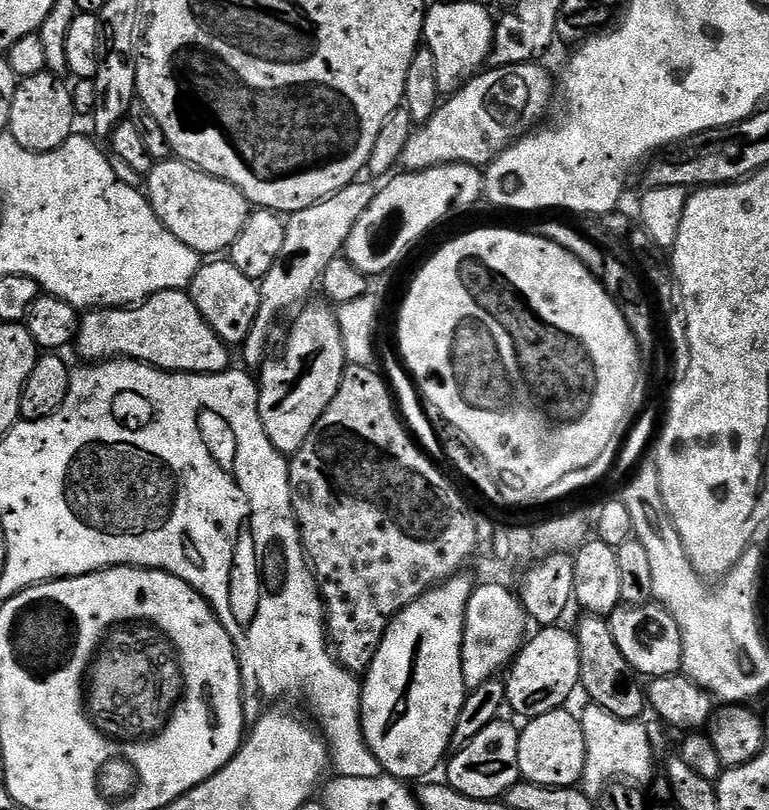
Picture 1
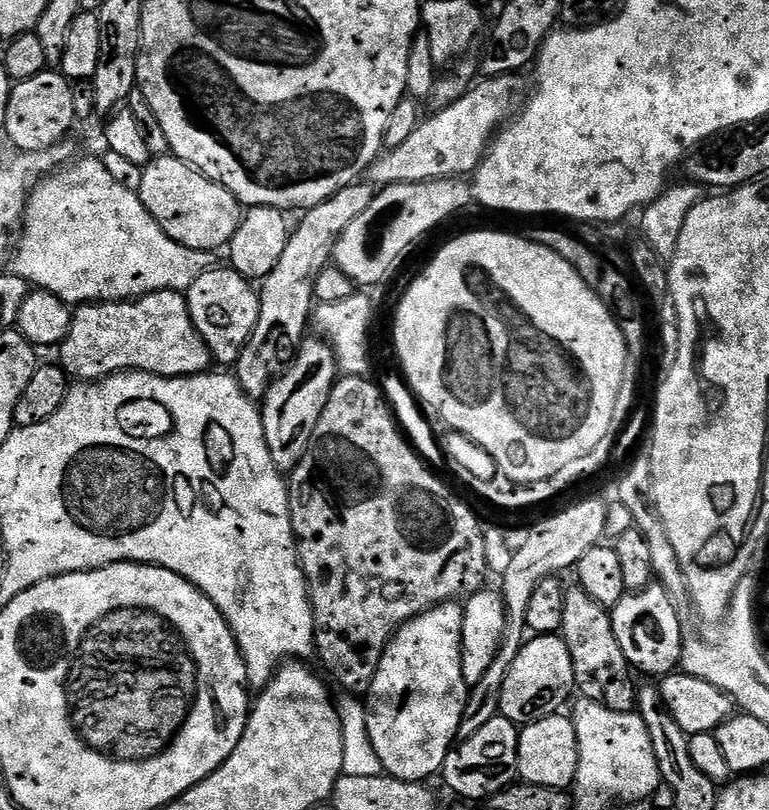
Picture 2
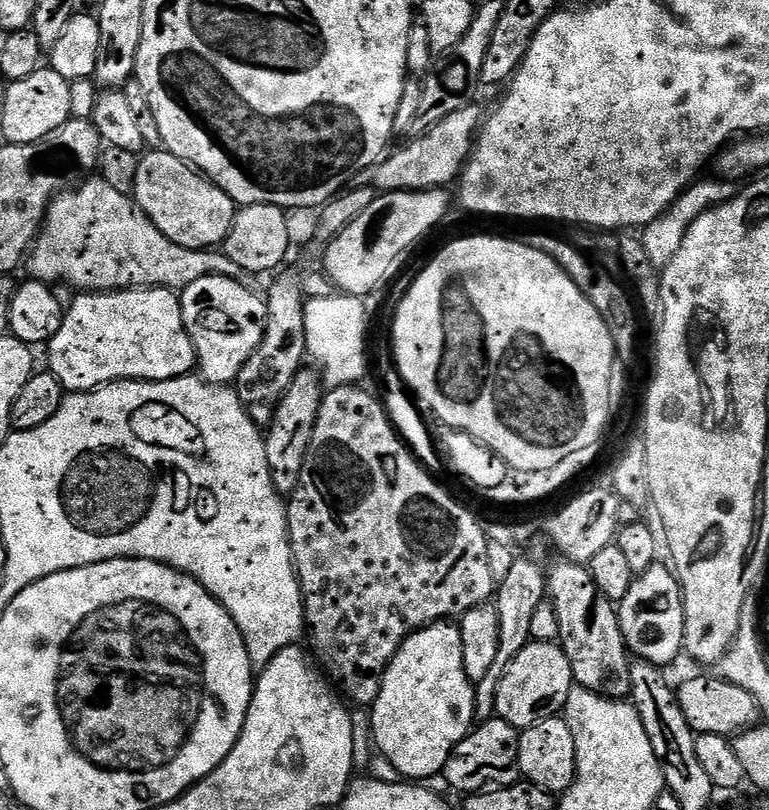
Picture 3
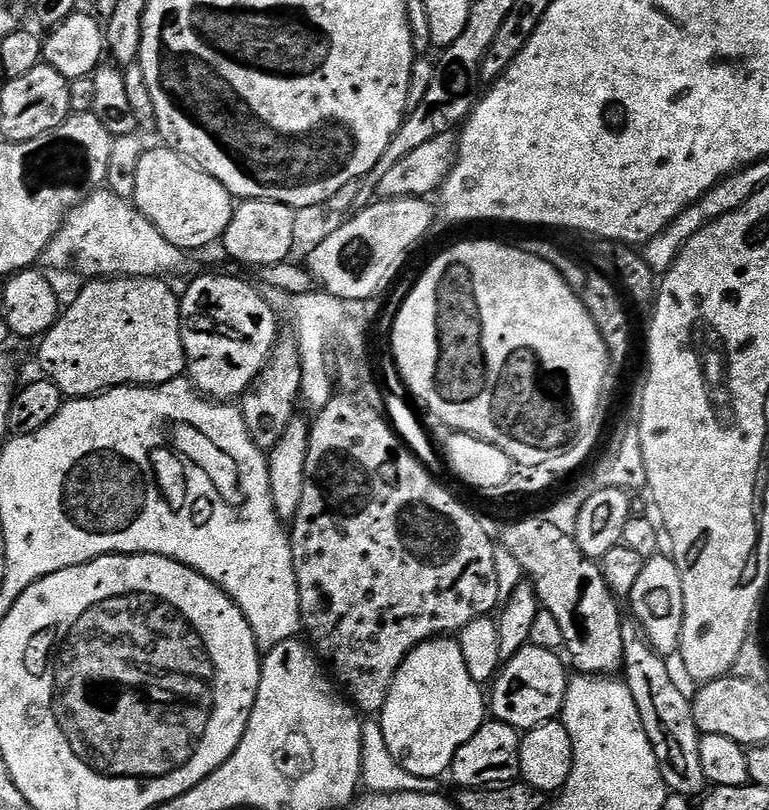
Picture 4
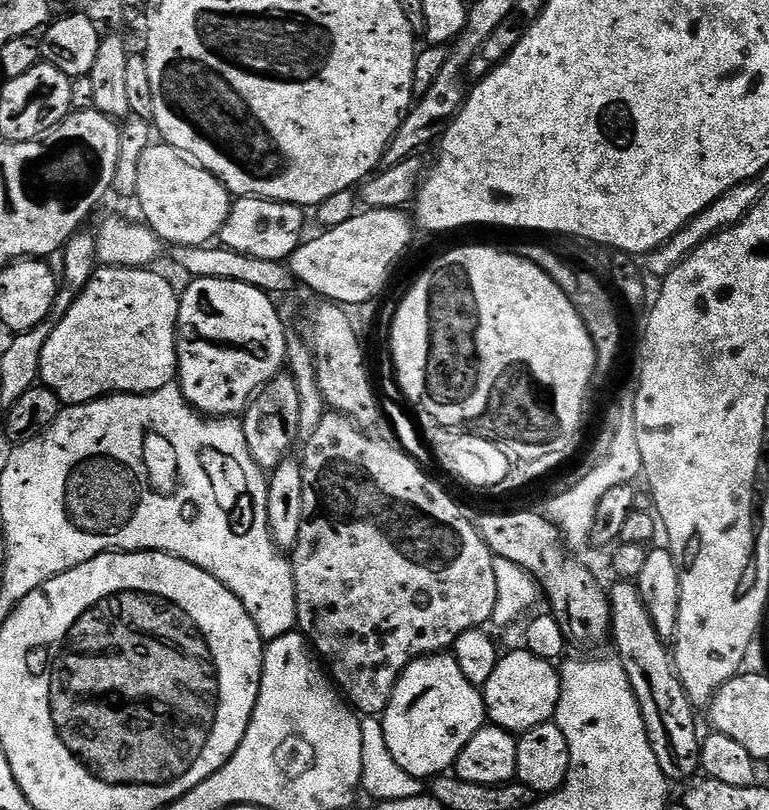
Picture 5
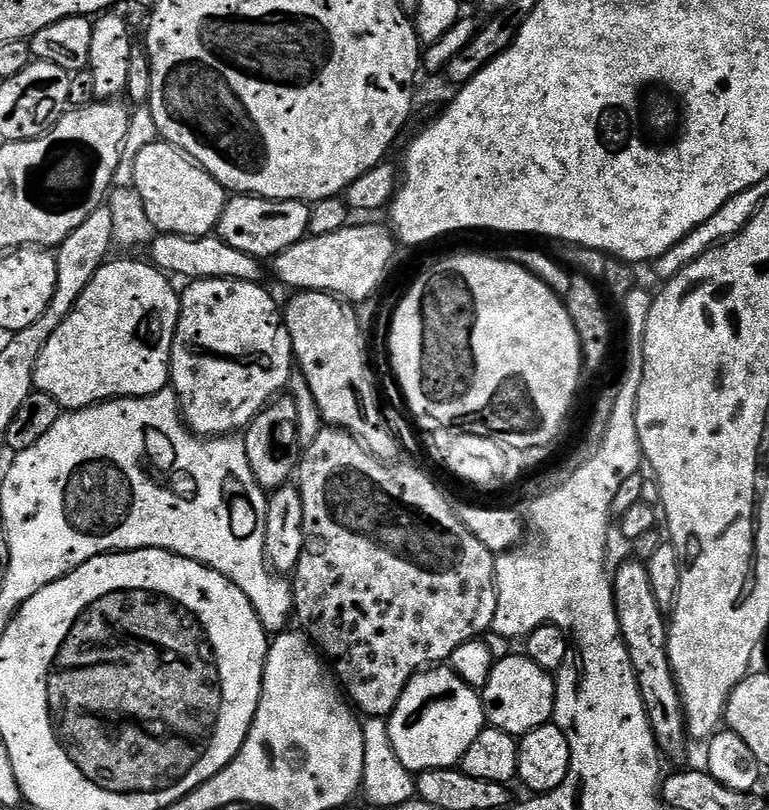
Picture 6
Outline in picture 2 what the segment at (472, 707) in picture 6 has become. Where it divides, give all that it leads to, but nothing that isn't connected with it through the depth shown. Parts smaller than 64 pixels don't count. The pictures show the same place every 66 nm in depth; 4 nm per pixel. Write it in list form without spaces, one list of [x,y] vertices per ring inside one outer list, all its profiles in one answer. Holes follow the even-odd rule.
[[[463,603],[438,604],[401,626],[386,646],[382,662],[378,662],[374,682],[366,693],[366,726],[370,730],[370,742],[374,742],[374,751],[382,758],[382,766],[389,776],[413,782],[427,781],[427,776],[435,772],[437,775],[443,769],[449,752],[457,743],[470,687],[462,674],[460,631],[463,621]]]

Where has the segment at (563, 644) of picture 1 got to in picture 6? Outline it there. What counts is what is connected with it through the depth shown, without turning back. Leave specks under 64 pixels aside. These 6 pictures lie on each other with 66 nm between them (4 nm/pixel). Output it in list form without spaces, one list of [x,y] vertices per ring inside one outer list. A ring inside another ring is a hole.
[[[504,656],[495,661],[490,678],[482,689],[484,719],[489,725],[514,737],[522,737],[530,730],[549,723],[556,701],[556,680],[553,673],[542,670],[528,656]]]

